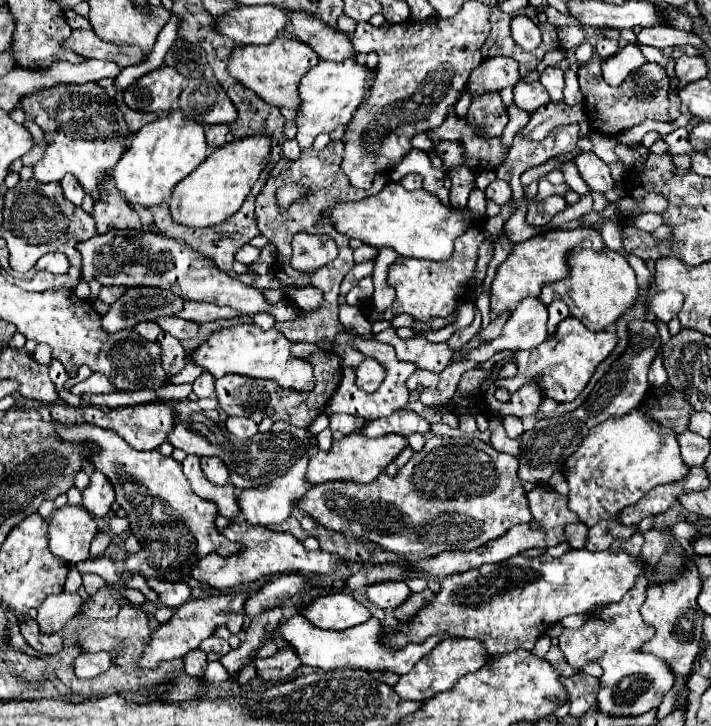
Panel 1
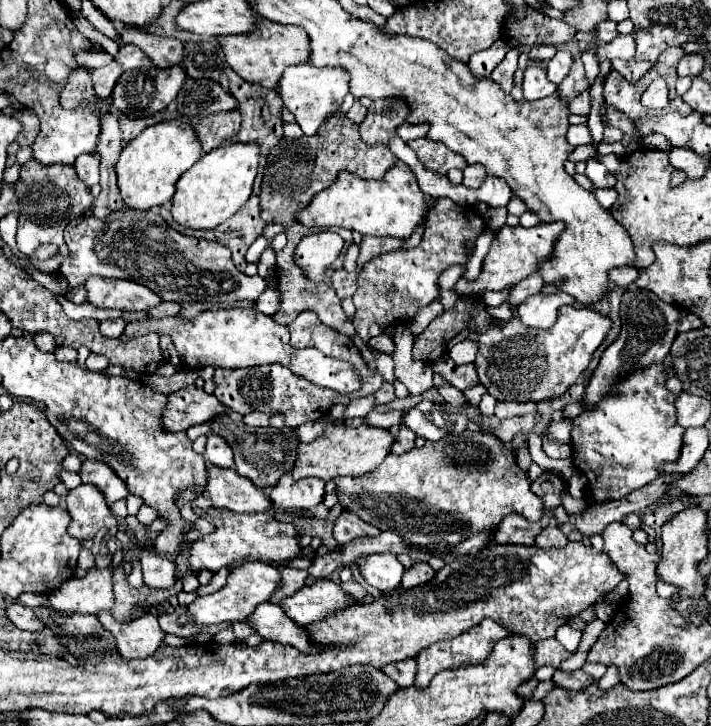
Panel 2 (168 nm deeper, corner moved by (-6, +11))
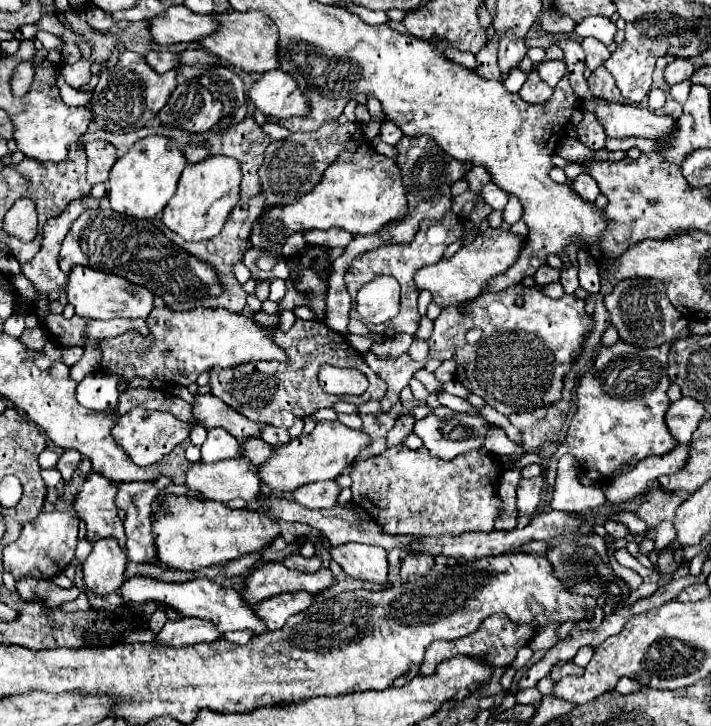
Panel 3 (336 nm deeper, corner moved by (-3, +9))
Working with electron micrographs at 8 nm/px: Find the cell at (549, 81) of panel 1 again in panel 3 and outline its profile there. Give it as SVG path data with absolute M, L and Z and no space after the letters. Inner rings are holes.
M543 60L537 64L537 74L541 76L543 82L547 82L549 86L557 86L557 82L565 76L565 62L555 62L555 60Z

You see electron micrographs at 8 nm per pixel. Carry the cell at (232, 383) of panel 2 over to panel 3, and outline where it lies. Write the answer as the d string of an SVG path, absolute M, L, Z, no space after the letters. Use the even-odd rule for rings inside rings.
M295 320L291 330L281 330L279 326L265 328L265 334L271 336L271 340L285 350L287 362L247 362L233 368L213 368L209 374L209 386L211 394L221 398L227 406L237 410L239 414L247 416L253 422L259 424L271 424L271 426L285 426L291 428L295 418L309 418L321 408L331 408L335 402L345 400L349 404L365 404L369 400L381 400L385 394L383 380L373 374L373 370L367 366L367 362L361 358L357 350L349 346L345 336L335 334L331 328L327 328L323 322L317 320ZM323 364L331 364L337 368L357 368L365 378L369 380L367 392L359 396L335 396L321 390L317 382L319 368Z

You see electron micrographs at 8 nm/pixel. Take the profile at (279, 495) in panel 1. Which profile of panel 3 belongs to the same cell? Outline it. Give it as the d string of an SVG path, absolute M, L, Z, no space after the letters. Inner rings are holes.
M327 480L301 486L291 494L291 498L305 508L333 508L337 504L339 494L341 486L337 484L337 480Z

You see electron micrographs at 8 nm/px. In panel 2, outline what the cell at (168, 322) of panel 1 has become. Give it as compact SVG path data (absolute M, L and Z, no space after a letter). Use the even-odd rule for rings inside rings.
M94 276L84 286L88 290L88 302L100 308L148 310L162 302L152 290L132 280L102 280Z

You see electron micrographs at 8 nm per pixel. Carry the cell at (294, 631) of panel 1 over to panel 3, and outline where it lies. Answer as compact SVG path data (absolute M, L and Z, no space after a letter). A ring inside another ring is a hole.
M133 576L123 586L119 588L119 594L125 602L135 602L135 604L145 604L145 602L155 602L167 608L173 608L181 616L195 616L195 618L207 618L219 626L219 632L233 632L233 630L245 630L251 628L255 634L267 632L263 622L251 614L247 606L243 606L241 594L233 588L219 586L207 578L197 578L197 580L187 580L187 582L161 582L149 576Z

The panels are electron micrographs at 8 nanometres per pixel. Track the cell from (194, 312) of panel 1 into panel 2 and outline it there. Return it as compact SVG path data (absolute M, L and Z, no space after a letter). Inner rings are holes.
M162 302L158 308L150 310L154 318L164 318L164 316L178 316L180 314L180 304L178 302Z

